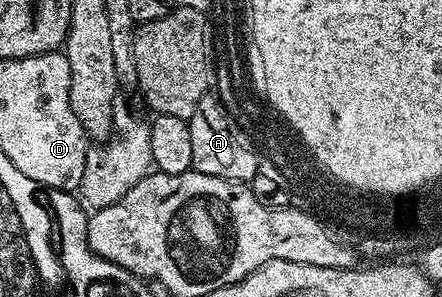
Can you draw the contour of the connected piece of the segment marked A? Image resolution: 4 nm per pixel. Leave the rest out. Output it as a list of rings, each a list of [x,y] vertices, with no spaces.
[[[213,92],[206,93],[196,106],[196,111],[192,111],[189,122],[192,131],[193,172],[216,175],[216,179],[239,183],[248,183],[258,174],[259,150],[249,135],[238,126],[234,116],[223,107],[221,96]]]

